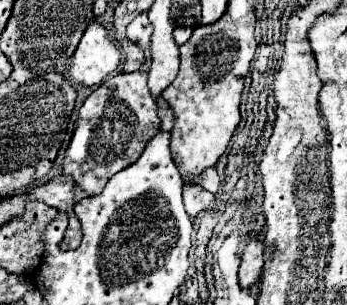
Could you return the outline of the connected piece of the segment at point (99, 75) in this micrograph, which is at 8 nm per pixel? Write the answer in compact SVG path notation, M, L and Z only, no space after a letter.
M89 23L69 65L71 81L93 87L111 75L121 63L121 53L109 39L109 33L99 23Z

